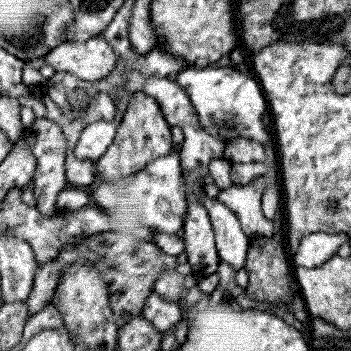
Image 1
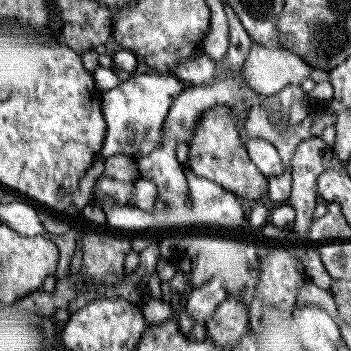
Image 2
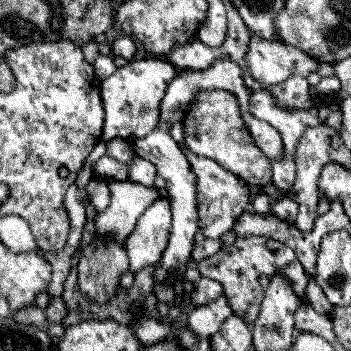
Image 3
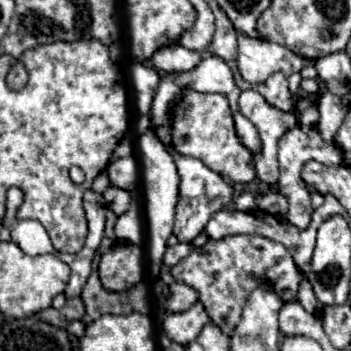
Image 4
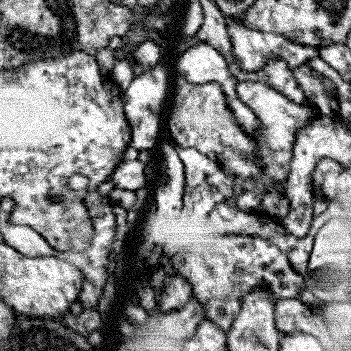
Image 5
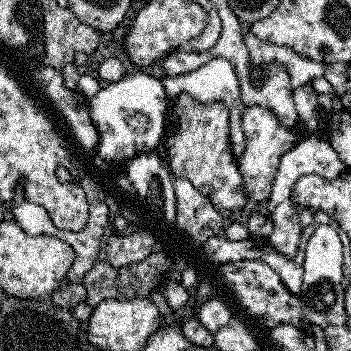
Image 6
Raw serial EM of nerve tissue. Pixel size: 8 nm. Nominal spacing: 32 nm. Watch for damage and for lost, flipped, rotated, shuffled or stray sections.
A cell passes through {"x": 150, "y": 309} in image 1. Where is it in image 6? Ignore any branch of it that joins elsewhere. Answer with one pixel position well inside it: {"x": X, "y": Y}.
{"x": 216, "y": 312}

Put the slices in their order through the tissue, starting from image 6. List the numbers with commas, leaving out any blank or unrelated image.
6, 5, 4, 3, 2, 1

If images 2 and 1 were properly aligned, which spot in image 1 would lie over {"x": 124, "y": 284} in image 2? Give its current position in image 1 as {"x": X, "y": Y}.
{"x": 247, "y": 297}

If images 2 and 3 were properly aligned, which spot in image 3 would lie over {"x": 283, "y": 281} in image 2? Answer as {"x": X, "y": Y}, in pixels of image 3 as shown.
{"x": 283, "y": 302}

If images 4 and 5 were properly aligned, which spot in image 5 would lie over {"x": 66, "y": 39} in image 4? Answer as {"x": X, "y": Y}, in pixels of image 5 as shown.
{"x": 54, "y": 52}

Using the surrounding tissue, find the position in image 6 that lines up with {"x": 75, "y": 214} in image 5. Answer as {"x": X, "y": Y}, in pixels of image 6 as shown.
{"x": 78, "y": 195}

